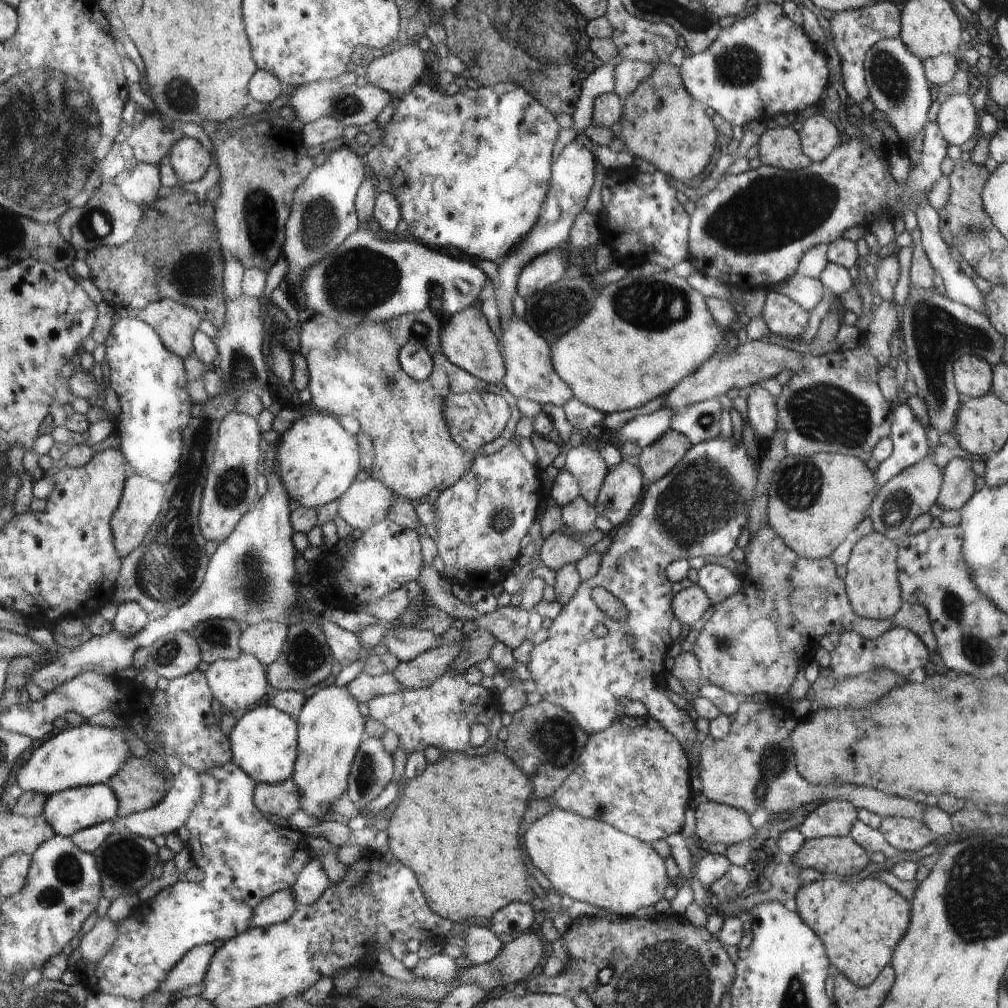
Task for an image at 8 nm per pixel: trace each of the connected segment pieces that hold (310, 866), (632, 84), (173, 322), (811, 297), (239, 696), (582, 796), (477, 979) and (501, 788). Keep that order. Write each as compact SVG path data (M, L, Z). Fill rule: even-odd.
M316 857L316 860L312 860L300 871L295 886L290 890L296 905L305 906L314 904L328 890L330 885L329 878L322 868L320 858Z
M624 60L616 70L616 96L622 99L628 94L632 94L640 86L642 80L646 80L655 71L654 63L647 63L638 60Z
M168 297L166 300L150 301L146 307L131 313L151 324L172 352L184 359L195 355L195 334L204 321L196 308Z
M798 273L796 276L792 276L790 280L783 280L783 283L777 285L778 293L788 296L808 312L819 304L822 300L822 294L825 292L819 278L808 278L800 276Z
M241 653L238 660L222 659L210 666L206 672L215 693L218 709L229 713L244 712L248 706L254 706L266 694L266 670L264 664L255 656Z
M650 715L643 717L616 717L606 731L591 734L587 746L580 755L579 767L560 787L552 802L556 808L576 812L580 816L604 820L608 824L648 843L668 838L671 834L681 832L684 824L684 812L690 802L690 774L688 759L683 745L671 732L664 728L660 721Z
M526 931L515 937L512 942L503 945L503 950L490 963L471 965L463 969L462 974L459 976L460 982L458 984L476 984L485 993L498 988L498 986L514 986L514 982L522 980L524 976L528 976L538 966L540 958L542 958L540 940L534 934L528 934L528 931Z
M495 750L490 751L484 756L476 756L476 758L468 758L464 752L448 752L442 753L436 764L428 764L428 768L416 776L416 778L408 779L405 783L404 792L402 792L402 798L400 798L400 804L398 808L395 808L393 815L390 818L390 822L387 828L388 831L388 844L390 851L396 857L400 864L408 864L412 868L412 872L416 872L416 876L420 876L420 884L422 884L422 893L426 898L426 902L430 907L439 913L441 917L448 920L456 921L457 923L464 923L471 918L485 918L486 920L492 920L492 916L496 912L502 910L507 904L520 901L522 903L531 904L534 902L534 890L528 882L530 874L528 874L528 866L522 858L522 850L520 850L520 824L522 824L522 818L524 818L524 812L528 808L528 800L534 792L532 788L532 780L528 776L524 776L506 756L504 753L497 752ZM448 834L454 834L454 838L448 838Z

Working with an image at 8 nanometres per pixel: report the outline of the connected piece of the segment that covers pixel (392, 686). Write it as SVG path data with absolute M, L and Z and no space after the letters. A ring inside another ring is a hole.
M390 671L380 676L370 676L366 672L361 672L347 687L361 705L366 705L369 700L377 696L394 694L403 689Z

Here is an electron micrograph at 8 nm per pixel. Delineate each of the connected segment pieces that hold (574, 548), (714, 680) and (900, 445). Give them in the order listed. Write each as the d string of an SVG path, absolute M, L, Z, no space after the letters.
M556 530L545 538L539 554L542 564L545 564L546 568L555 571L560 570L566 564L577 563L578 560L587 555L587 546L560 530Z
M767 524L762 526L762 528L754 534L754 538L749 540L744 551L744 562L748 569L740 579L740 590L738 590L732 598L726 598L726 600L722 600L720 604L712 606L714 614L712 614L710 620L704 624L704 628L700 631L700 635L693 643L693 650L699 662L701 676L704 676L710 684L714 684L714 686L718 686L718 688L722 688L722 690L731 692L734 695L742 694L742 696L754 696L754 694L770 694L771 698L777 698L780 697L780 694L784 694L784 692L788 692L788 690L792 688L792 682L794 682L794 678L796 678L796 674L798 674L798 670L800 670L802 660L805 660L806 664L808 664L814 659L818 646L821 646L821 644L816 644L816 642L820 642L820 638L824 638L826 634L838 632L838 634L841 635L843 632L852 631L860 633L860 636L868 637L868 640L874 640L878 639L879 636L882 636L884 632L890 631L894 626L892 619L870 620L860 617L852 608L850 598L847 596L846 580L838 577L836 565L830 557L823 559L808 559L801 557L791 548L787 547L787 543L783 540L783 537L781 537L770 525Z
M907 403L893 409L889 437L894 441L894 454L875 470L875 483L880 487L901 470L922 460L930 449L930 437Z

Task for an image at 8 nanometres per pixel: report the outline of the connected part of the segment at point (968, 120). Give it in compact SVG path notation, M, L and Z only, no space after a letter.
M966 94L946 97L937 117L944 140L949 145L960 146L970 140L979 130L980 113L974 109L972 99Z

